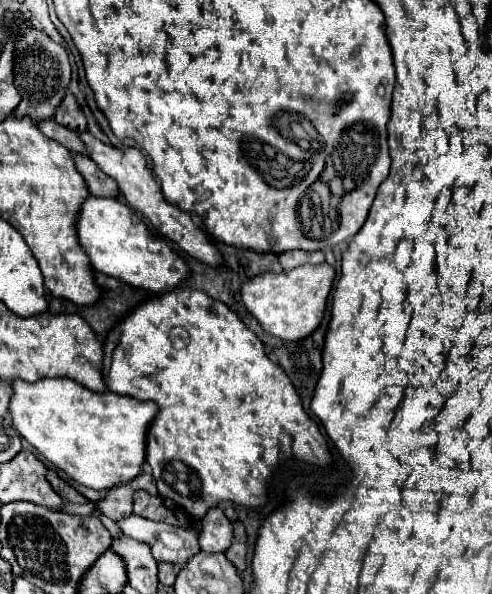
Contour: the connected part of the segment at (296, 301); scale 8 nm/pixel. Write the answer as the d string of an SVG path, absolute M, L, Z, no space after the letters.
M302 265L286 273L262 273L242 285L242 301L258 319L264 331L282 339L296 341L312 335L324 319L326 301L332 291L336 271L332 265Z

